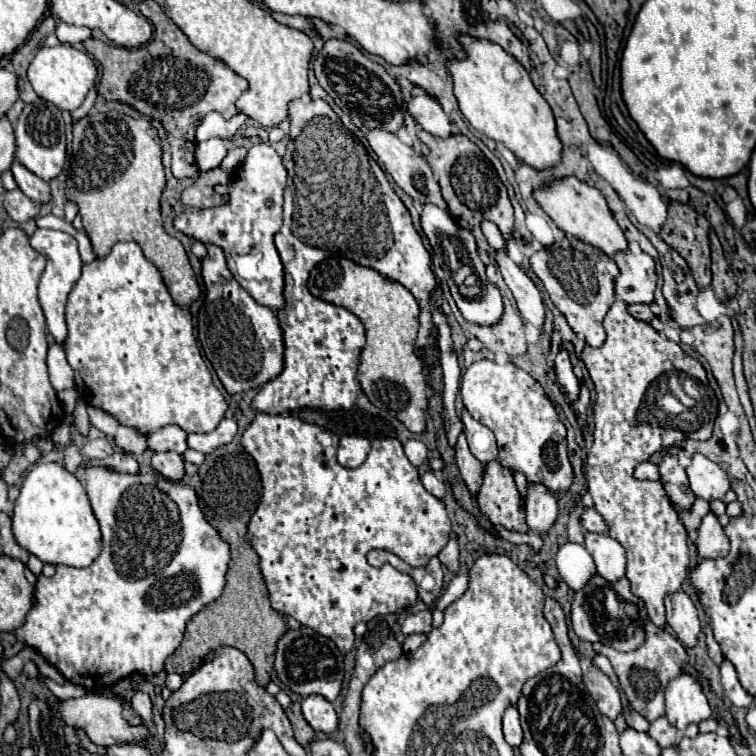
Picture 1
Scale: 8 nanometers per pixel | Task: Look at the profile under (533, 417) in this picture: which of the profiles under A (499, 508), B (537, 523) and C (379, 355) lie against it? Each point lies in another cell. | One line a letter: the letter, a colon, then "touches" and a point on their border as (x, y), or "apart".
A: touches (504, 466)
B: touches (544, 487)
C: apart

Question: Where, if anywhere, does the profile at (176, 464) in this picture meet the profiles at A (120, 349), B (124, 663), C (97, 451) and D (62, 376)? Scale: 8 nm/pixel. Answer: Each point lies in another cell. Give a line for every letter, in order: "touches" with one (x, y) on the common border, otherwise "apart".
A: apart
B: touches (166, 477)
C: apart
D: apart

